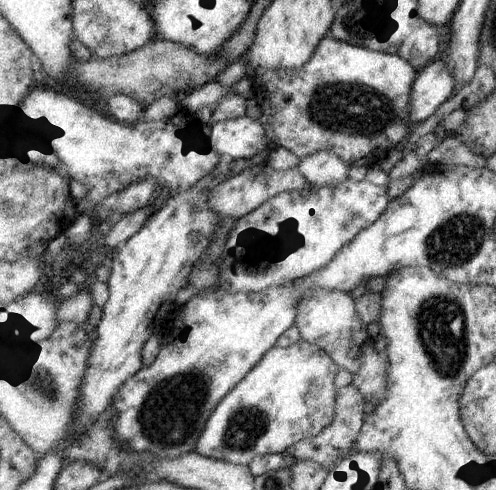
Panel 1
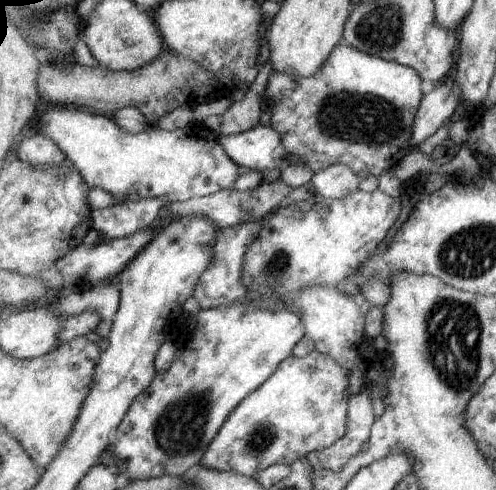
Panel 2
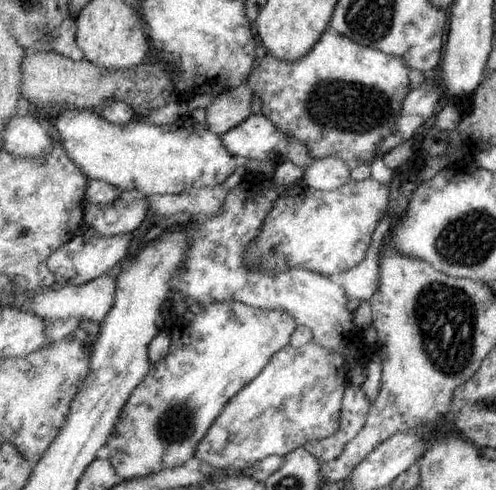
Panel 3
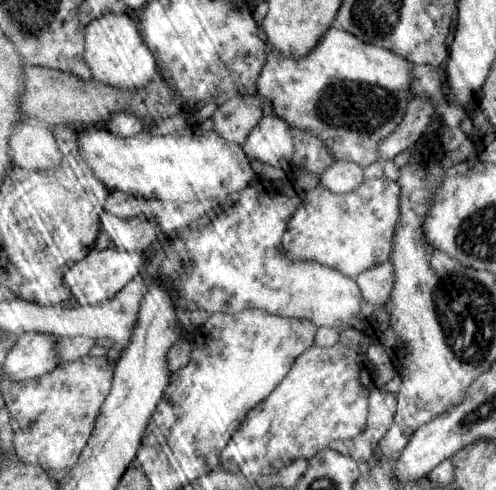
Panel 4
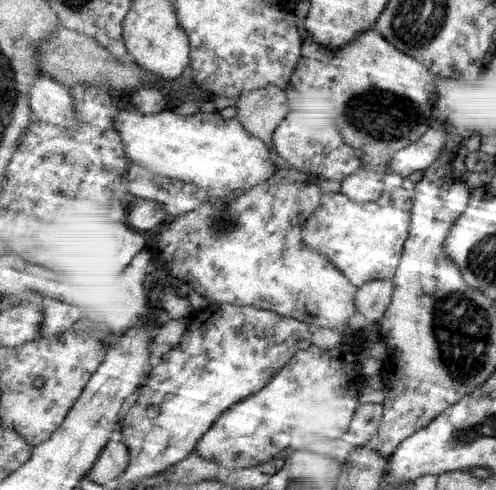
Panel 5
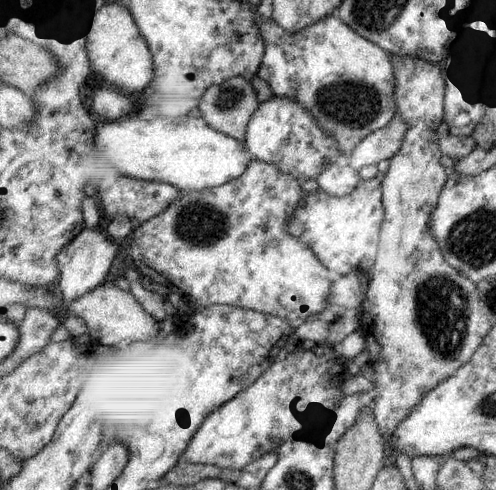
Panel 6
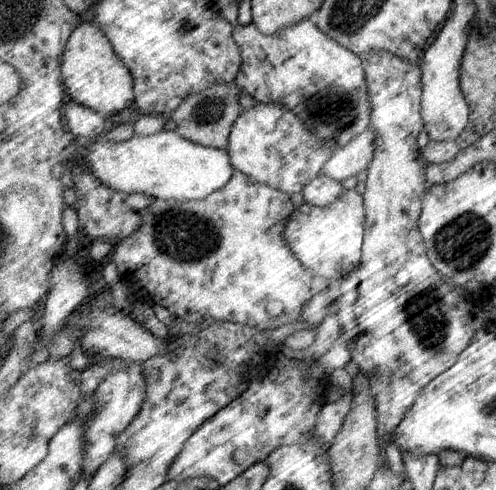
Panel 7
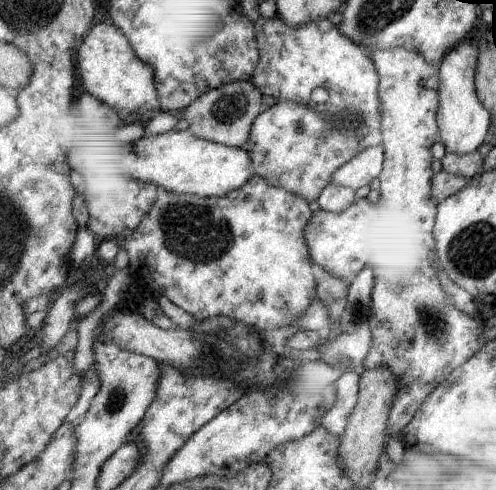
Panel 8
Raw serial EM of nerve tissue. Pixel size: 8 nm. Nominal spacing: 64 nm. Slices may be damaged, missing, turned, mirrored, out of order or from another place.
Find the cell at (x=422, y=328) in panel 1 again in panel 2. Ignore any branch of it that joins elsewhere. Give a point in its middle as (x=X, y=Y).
(x=445, y=343)

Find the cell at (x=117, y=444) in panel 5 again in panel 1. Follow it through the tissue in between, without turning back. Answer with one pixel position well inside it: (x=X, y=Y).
(x=72, y=486)

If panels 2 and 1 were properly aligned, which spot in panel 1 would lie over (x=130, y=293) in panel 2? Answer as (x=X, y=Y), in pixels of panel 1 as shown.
(x=117, y=282)

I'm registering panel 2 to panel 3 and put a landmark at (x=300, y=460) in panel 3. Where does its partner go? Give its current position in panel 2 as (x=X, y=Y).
(x=302, y=469)

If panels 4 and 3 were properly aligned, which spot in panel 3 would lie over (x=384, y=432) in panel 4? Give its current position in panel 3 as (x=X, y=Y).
(x=355, y=433)

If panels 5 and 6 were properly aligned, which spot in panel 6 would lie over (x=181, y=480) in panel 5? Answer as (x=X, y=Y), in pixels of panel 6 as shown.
(x=177, y=482)

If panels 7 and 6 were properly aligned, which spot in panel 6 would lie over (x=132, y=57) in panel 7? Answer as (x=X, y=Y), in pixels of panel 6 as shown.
(x=153, y=42)

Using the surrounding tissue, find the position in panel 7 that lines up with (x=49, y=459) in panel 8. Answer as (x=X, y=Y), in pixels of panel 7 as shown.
(x=45, y=467)

